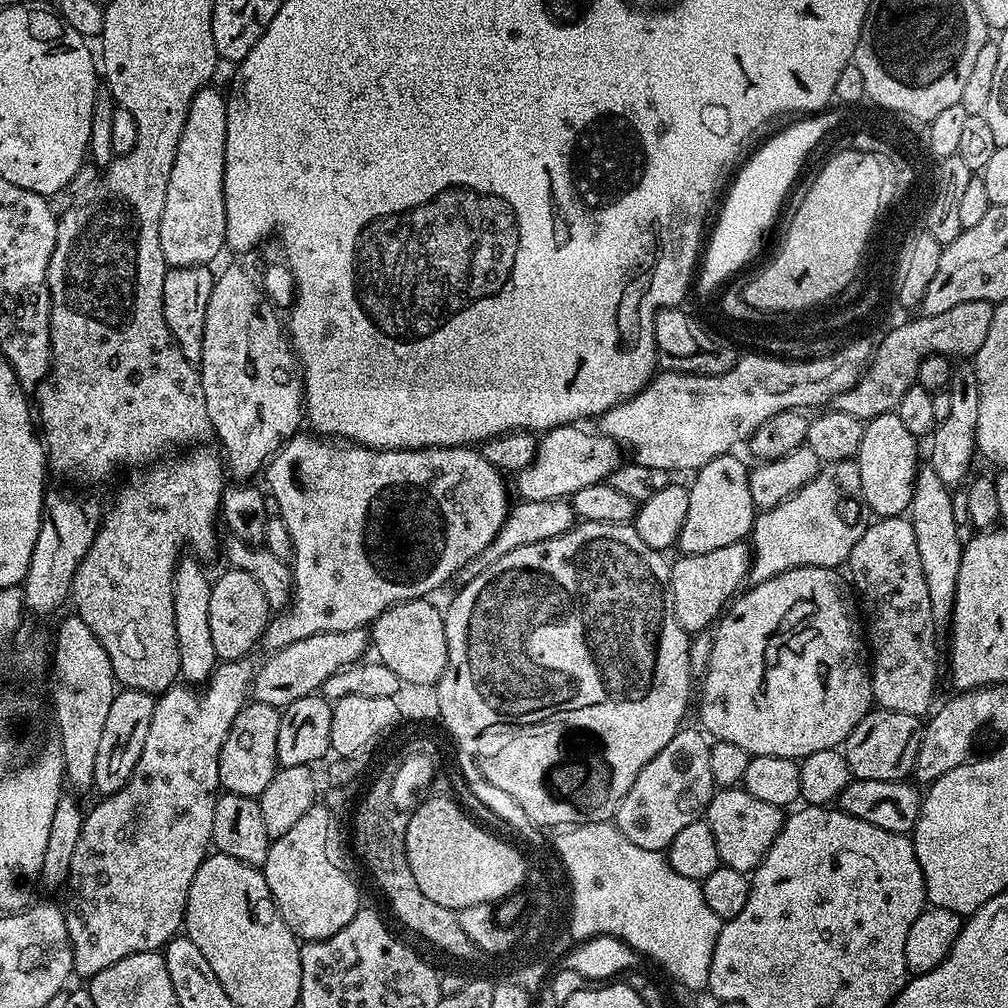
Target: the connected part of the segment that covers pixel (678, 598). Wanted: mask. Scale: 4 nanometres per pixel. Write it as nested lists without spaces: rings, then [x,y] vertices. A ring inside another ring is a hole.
[[[741,542],[721,546],[719,550],[709,550],[706,554],[680,554],[677,557],[670,564],[670,594],[674,618],[678,618],[678,626],[682,626],[685,632],[700,634],[713,627],[714,621],[725,611],[729,601],[741,591],[740,583],[749,579],[752,571],[752,548]]]

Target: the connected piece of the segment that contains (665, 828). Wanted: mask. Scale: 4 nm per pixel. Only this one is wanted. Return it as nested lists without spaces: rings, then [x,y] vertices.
[[[681,727],[674,738],[670,738],[670,742],[666,742],[666,746],[662,746],[662,750],[658,750],[658,754],[654,754],[654,758],[650,758],[646,766],[642,766],[638,778],[634,778],[634,786],[630,786],[626,798],[622,798],[616,811],[614,823],[617,830],[626,834],[626,838],[630,838],[634,846],[642,846],[642,850],[664,852],[684,827],[690,826],[690,822],[701,819],[707,813],[712,793],[717,791],[714,774],[710,774],[712,744],[709,737],[703,731],[695,732],[688,727]]]

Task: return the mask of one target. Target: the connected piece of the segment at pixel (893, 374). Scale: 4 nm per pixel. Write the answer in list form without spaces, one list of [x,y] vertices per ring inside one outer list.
[[[962,302],[946,314],[919,318],[904,324],[901,328],[892,328],[880,344],[875,345],[872,359],[864,369],[860,380],[850,390],[834,397],[835,411],[854,414],[865,422],[872,420],[878,414],[895,412],[902,402],[902,394],[910,390],[916,383],[916,375],[920,363],[933,354],[953,354],[957,352],[960,358],[975,357],[976,352],[986,342],[986,334],[990,330],[993,305],[986,302]]]

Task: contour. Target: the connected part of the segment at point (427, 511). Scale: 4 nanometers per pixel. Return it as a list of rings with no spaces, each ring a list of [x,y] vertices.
[[[297,434],[292,437],[291,440],[284,441],[280,446],[280,451],[268,461],[266,467],[263,469],[263,479],[268,479],[267,491],[272,491],[271,499],[274,501],[275,511],[282,518],[282,522],[286,526],[286,530],[290,534],[290,542],[292,543],[292,554],[290,557],[290,567],[292,569],[292,603],[287,610],[281,611],[280,616],[277,618],[269,619],[268,629],[264,632],[264,638],[262,641],[263,647],[268,647],[268,650],[275,650],[277,648],[285,648],[290,646],[294,642],[298,642],[302,638],[310,638],[314,634],[322,634],[323,632],[349,632],[355,628],[364,628],[371,625],[373,620],[378,619],[385,610],[388,609],[389,604],[397,603],[401,600],[418,600],[427,597],[428,592],[432,592],[435,588],[440,588],[448,579],[455,577],[459,573],[460,569],[465,568],[473,558],[478,554],[482,554],[482,550],[486,550],[486,546],[490,546],[490,542],[494,542],[494,534],[498,534],[498,530],[502,530],[502,522],[508,516],[508,510],[510,507],[510,499],[508,500],[508,492],[510,496],[510,488],[504,485],[506,480],[505,473],[501,472],[499,468],[490,466],[490,462],[486,462],[486,458],[482,458],[482,454],[479,450],[472,446],[465,446],[462,448],[403,448],[402,450],[382,450],[381,448],[364,448],[360,444],[354,444],[351,442],[337,442],[332,438],[325,438],[319,434]]]

